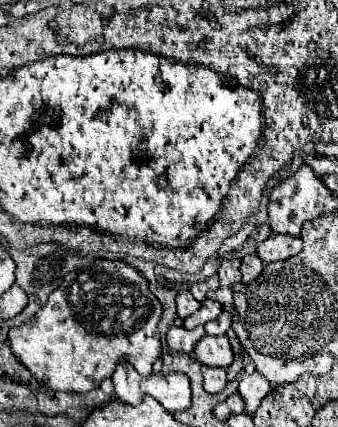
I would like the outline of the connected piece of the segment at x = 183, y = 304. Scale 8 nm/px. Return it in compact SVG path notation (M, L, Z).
M183 291L183 293L177 295L177 315L179 315L181 319L189 317L191 313L195 313L199 307L201 307L201 303L195 301L189 291Z

